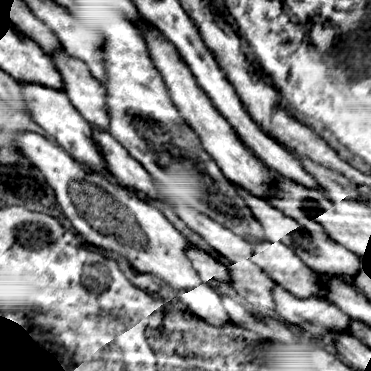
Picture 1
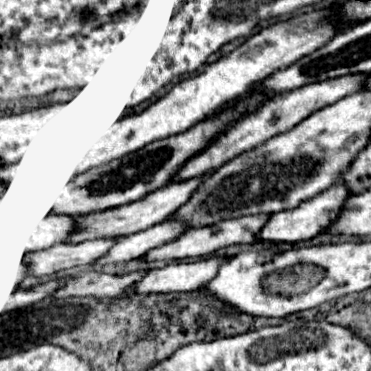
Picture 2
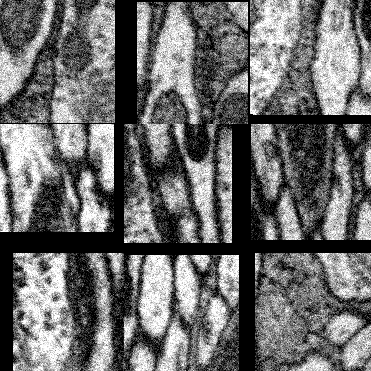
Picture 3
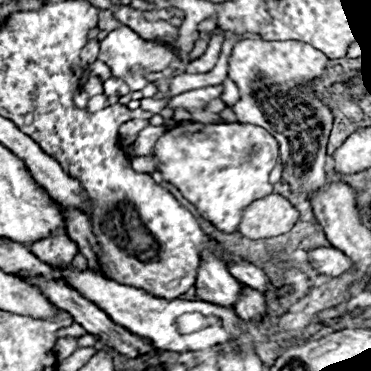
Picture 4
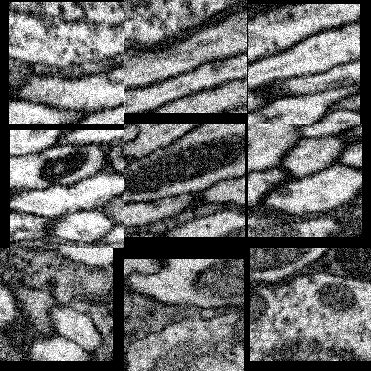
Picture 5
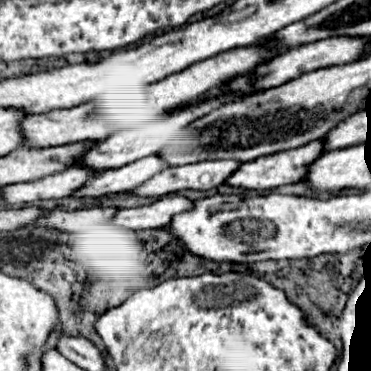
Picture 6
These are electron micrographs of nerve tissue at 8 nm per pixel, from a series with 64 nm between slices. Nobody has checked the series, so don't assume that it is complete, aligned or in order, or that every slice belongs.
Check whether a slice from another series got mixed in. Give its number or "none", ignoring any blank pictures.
4

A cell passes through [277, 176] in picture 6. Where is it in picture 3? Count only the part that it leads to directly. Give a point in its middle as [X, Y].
[95, 215]

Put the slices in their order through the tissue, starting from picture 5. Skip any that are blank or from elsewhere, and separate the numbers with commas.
5, 1, 3, 2, 6

